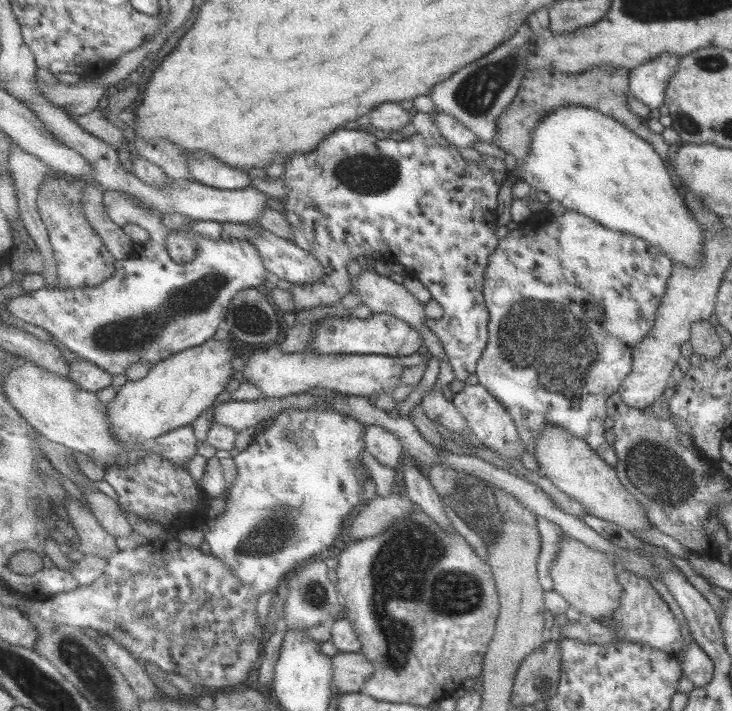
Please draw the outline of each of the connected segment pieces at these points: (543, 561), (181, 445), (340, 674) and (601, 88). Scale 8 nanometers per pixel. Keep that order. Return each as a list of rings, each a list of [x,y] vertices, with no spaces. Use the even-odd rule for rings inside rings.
[[[541,518],[538,524],[542,537],[542,552],[539,554],[538,573],[540,574],[542,587],[548,591],[553,588],[549,569],[553,565],[555,557],[557,557],[559,540],[562,540],[563,533],[559,525],[549,521],[549,519]]]
[[[187,425],[172,430],[155,440],[153,446],[149,446],[148,454],[151,452],[161,453],[165,458],[171,459],[179,467],[189,468],[189,461],[198,453],[198,438],[193,425]]]
[[[339,652],[333,656],[333,684],[341,693],[362,692],[363,685],[375,673],[375,666],[361,652]]]
[[[608,67],[588,69],[581,74],[563,74],[563,72],[553,70],[527,71],[515,100],[499,116],[497,136],[495,136],[496,139],[493,140],[493,144],[503,149],[504,152],[513,154],[513,157],[517,157],[517,167],[521,167],[525,163],[525,159],[529,157],[531,141],[535,137],[535,127],[543,121],[543,117],[549,111],[571,104],[593,108],[593,110],[597,110],[605,116],[611,116],[615,121],[623,124],[631,132],[651,144],[661,158],[677,193],[683,198],[684,187],[681,179],[674,173],[674,167],[669,163],[670,158],[667,155],[669,154],[669,145],[660,134],[648,128],[646,119],[633,114],[627,108],[627,97],[630,94],[628,72],[626,69],[609,69]]]

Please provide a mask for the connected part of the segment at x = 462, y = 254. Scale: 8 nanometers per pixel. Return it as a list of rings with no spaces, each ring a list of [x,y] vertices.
[[[413,111],[412,124],[418,132],[415,135],[407,136],[407,139],[399,141],[377,138],[377,136],[370,134],[369,130],[363,130],[363,128],[356,128],[354,130],[337,129],[325,137],[325,140],[321,141],[319,148],[308,153],[297,153],[293,157],[287,157],[282,160],[284,162],[284,174],[281,177],[289,184],[289,190],[291,191],[281,202],[285,207],[286,216],[289,218],[289,222],[291,222],[291,228],[295,232],[295,243],[315,256],[324,267],[325,272],[325,277],[321,281],[304,285],[293,284],[289,290],[292,292],[298,311],[317,308],[317,306],[336,305],[351,293],[352,282],[351,278],[349,278],[347,266],[349,266],[351,260],[356,260],[357,256],[362,255],[370,260],[373,252],[379,252],[386,261],[402,263],[407,270],[408,276],[418,279],[428,289],[432,299],[442,305],[444,309],[443,318],[440,318],[440,321],[430,320],[428,328],[444,345],[445,351],[447,351],[448,362],[453,368],[455,378],[461,380],[461,382],[466,382],[467,378],[477,372],[479,360],[483,356],[483,350],[487,349],[489,345],[489,324],[492,318],[489,313],[484,289],[486,286],[488,264],[500,242],[500,239],[497,238],[497,228],[499,228],[499,214],[497,214],[499,190],[501,190],[503,182],[509,180],[510,177],[507,177],[507,164],[505,164],[504,159],[488,155],[483,155],[479,161],[469,161],[466,159],[461,154],[460,149],[451,142],[448,142],[444,135],[441,134],[441,128],[437,126],[433,114]]]

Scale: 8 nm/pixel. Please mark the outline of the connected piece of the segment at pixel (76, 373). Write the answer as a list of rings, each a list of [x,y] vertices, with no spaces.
[[[75,358],[71,361],[70,366],[70,378],[89,392],[99,392],[99,390],[111,386],[111,382],[113,382],[113,375],[110,372],[97,366],[89,359]]]

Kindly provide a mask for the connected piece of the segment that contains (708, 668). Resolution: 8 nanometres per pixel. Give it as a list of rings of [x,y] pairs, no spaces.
[[[690,640],[685,653],[683,653],[682,675],[693,684],[694,687],[705,686],[713,676],[713,662],[703,653],[699,645]]]

